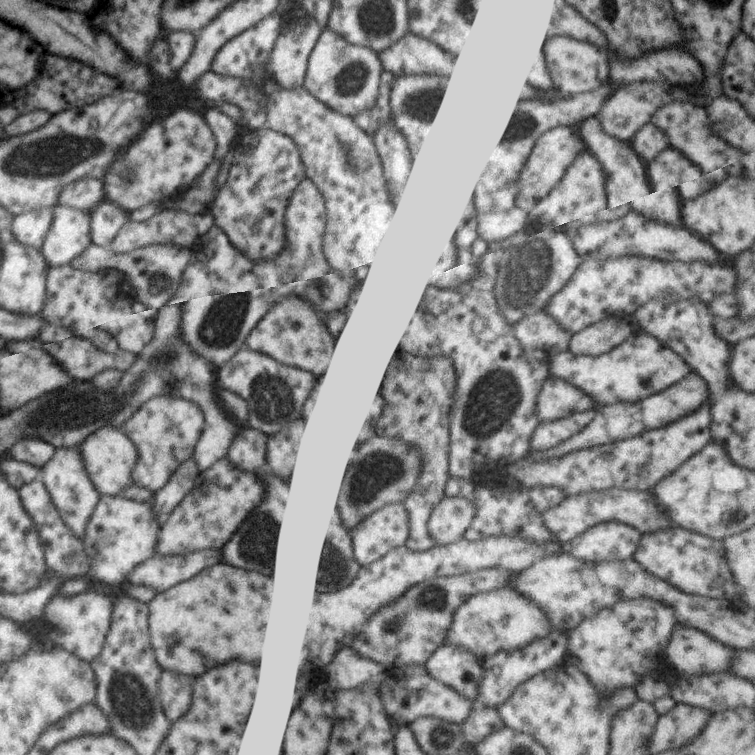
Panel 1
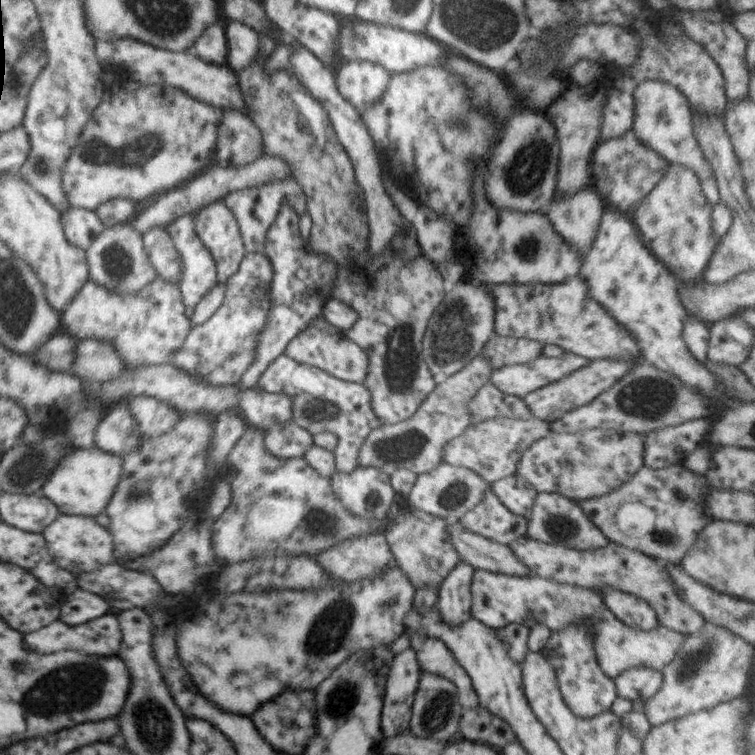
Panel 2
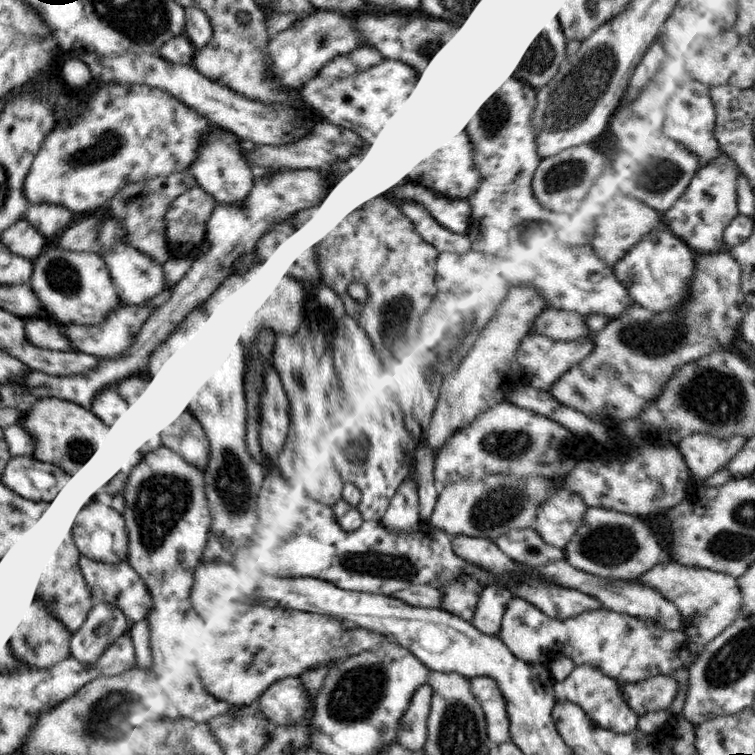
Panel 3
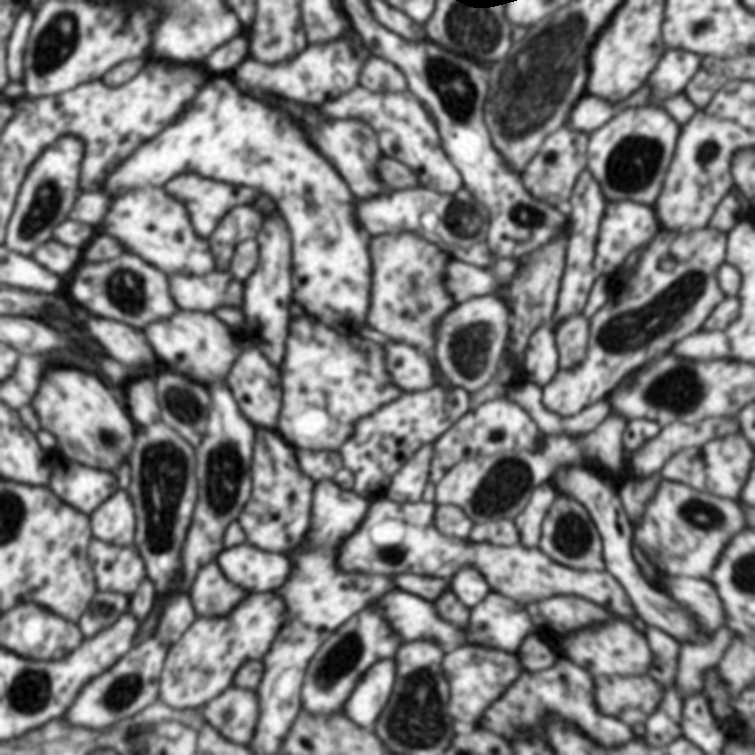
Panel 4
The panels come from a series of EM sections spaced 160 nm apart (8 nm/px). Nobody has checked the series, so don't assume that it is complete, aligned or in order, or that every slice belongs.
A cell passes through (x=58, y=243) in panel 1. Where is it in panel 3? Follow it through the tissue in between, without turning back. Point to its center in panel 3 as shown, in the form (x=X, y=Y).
(x=72, y=288)

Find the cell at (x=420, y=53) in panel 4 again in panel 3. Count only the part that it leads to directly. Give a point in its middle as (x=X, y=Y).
(x=507, y=224)

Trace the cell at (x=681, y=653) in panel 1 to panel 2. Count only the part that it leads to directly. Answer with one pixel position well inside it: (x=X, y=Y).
(x=634, y=612)

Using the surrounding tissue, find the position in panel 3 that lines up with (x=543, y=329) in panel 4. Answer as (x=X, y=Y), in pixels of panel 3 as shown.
(x=538, y=324)

